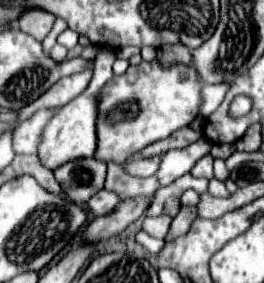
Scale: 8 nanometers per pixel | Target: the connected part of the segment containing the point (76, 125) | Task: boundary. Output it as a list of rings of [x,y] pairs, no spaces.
[[[97,53],[95,57],[95,71],[89,87],[63,105],[53,119],[47,123],[43,131],[43,143],[39,145],[39,159],[43,159],[45,167],[59,167],[59,163],[65,163],[67,159],[79,159],[79,157],[93,157],[97,149],[97,115],[99,115],[99,95],[107,81],[111,81],[115,75],[111,71],[111,65],[115,61],[115,55],[111,53]]]

